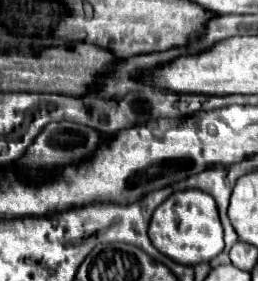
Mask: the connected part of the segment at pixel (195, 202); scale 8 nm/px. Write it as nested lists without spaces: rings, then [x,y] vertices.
[[[186,189],[172,193],[156,211],[150,221],[148,229],[152,245],[166,257],[174,259],[180,265],[198,265],[208,263],[224,249],[224,231],[218,217],[218,207],[212,195],[198,191],[198,189]]]

